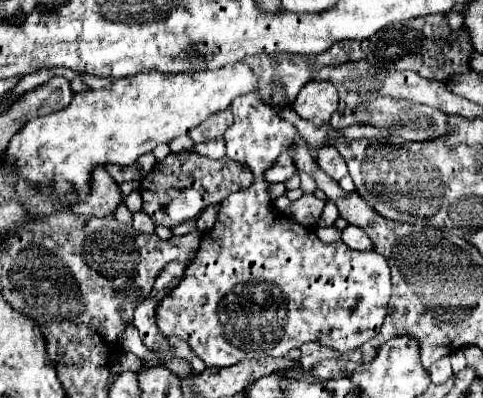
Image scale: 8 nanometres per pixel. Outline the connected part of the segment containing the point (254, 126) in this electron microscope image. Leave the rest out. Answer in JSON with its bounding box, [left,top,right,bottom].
[156,93,390,367]

